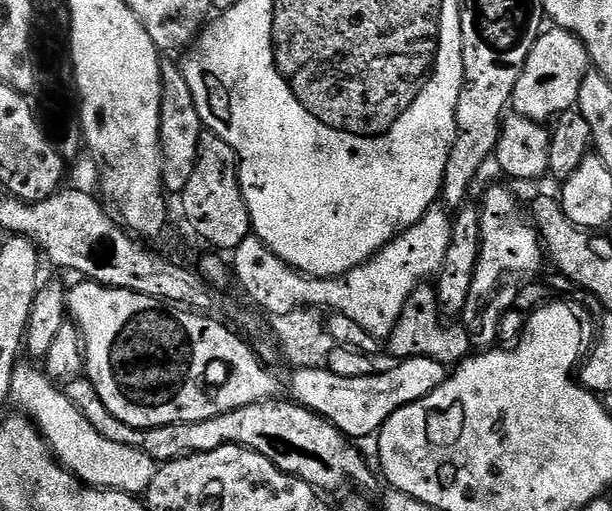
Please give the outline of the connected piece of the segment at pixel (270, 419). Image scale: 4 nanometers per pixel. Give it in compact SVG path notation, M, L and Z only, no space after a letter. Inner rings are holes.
M79 379L65 382L64 392L67 399L78 408L80 415L84 415L84 419L88 419L88 423L92 423L92 427L96 427L96 431L100 431L100 435L104 435L104 439L112 439L112 443L124 443L128 447L139 449L140 452L147 453L156 463L175 461L181 457L187 457L189 453L216 451L216 447L224 447L225 445L244 445L246 448L264 455L264 459L268 459L280 471L313 485L318 491L323 491L322 489L327 489L330 493L338 493L341 489L366 491L362 489L374 489L378 485L379 478L376 473L376 478L374 478L373 471L366 466L366 461L362 458L361 451L354 446L357 444L353 440L347 439L336 426L325 421L320 414L314 413L311 409L306 409L303 405L290 399L285 399L286 401L282 401L283 399L258 401L254 405L240 407L231 413L225 413L212 419L204 419L200 423L184 422L165 429L137 429L128 423L120 423L120 419L116 419L116 415L112 415L112 411L108 411L108 407L104 407L96 387L90 380Z

